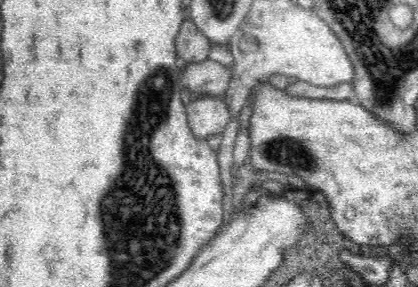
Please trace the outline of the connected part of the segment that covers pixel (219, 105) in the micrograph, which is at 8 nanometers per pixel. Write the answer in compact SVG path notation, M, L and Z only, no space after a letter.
M201 96L186 106L191 132L197 140L207 140L209 136L223 134L230 122L231 114L225 99L216 96Z

